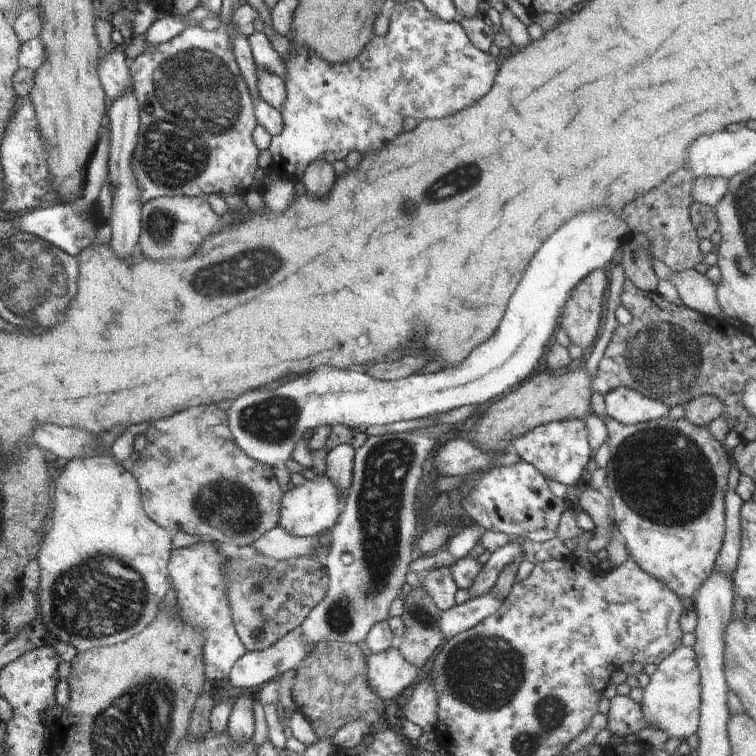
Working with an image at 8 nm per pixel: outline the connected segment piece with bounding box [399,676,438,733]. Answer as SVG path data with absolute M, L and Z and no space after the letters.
M428 678L416 685L408 703L400 708L402 719L408 719L419 726L423 732L435 731L437 722L436 710L438 708L438 696L434 690L434 684Z

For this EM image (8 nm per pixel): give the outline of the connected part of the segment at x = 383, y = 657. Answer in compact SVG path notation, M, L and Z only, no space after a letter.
M398 646L384 652L367 652L367 678L372 690L384 701L396 698L418 676L418 669L406 662Z

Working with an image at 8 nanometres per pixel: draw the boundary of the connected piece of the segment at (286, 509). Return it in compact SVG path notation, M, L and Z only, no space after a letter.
M327 475L317 481L305 481L283 494L280 508L279 527L298 537L314 537L333 529L341 513L342 501L338 488Z

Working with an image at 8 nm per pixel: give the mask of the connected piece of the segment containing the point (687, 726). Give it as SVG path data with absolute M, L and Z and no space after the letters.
M680 645L670 656L667 656L660 664L657 664L655 672L650 675L649 684L644 687L641 708L648 726L656 726L658 730L664 730L669 738L687 739L698 732L700 720L701 684L700 668L696 654L692 647Z

